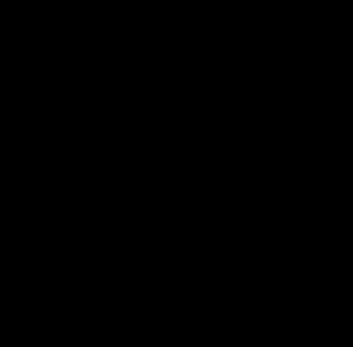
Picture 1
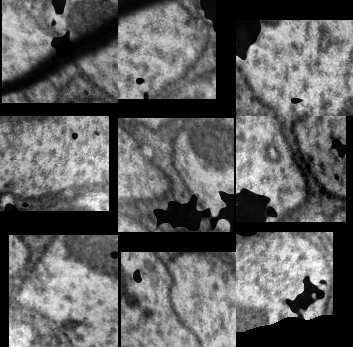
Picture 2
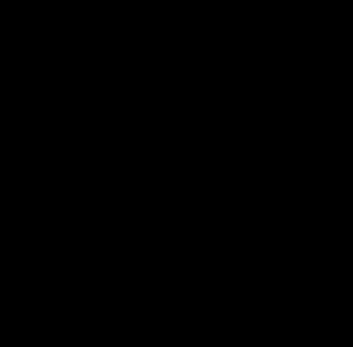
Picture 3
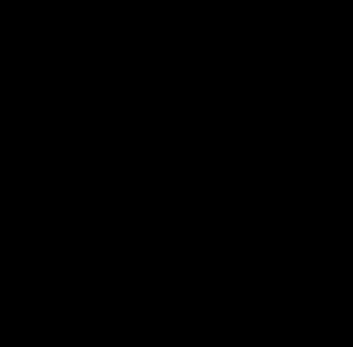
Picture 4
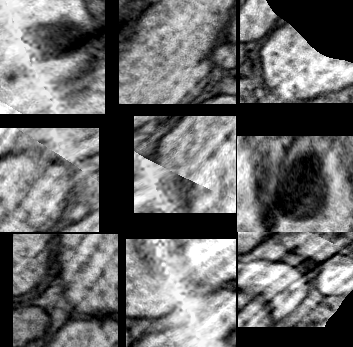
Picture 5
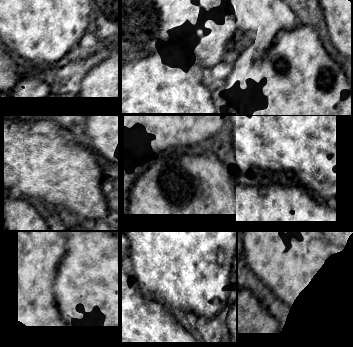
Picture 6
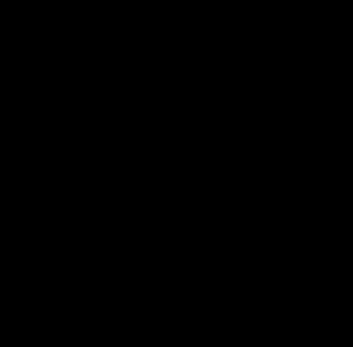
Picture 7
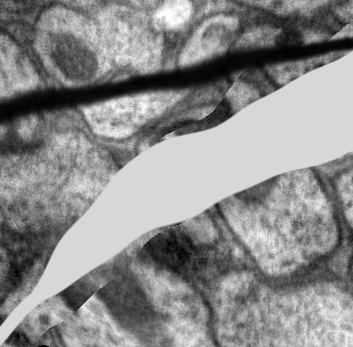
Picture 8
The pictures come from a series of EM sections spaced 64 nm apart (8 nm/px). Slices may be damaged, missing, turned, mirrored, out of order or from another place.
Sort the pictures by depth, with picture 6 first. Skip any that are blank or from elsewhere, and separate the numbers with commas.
6, 2, 5, 8

